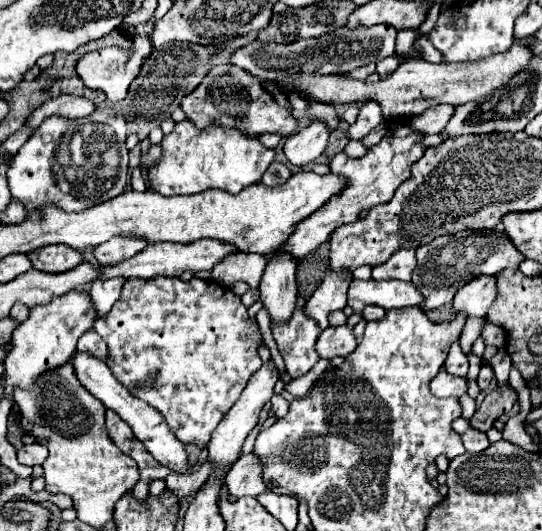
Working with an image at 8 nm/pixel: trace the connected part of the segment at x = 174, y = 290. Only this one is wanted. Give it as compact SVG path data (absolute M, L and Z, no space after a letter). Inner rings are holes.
M156 276L150 280L126 280L118 302L108 316L94 322L94 330L108 344L108 368L128 388L128 392L154 406L168 422L170 430L184 444L206 448L222 416L238 400L248 378L260 368L258 346L264 338L258 324L248 318L246 306L232 290L204 280L180 280Z

